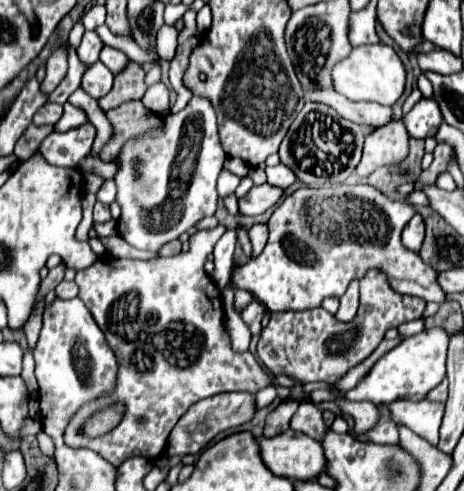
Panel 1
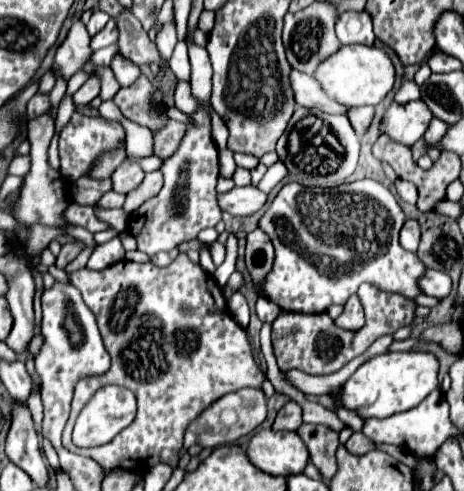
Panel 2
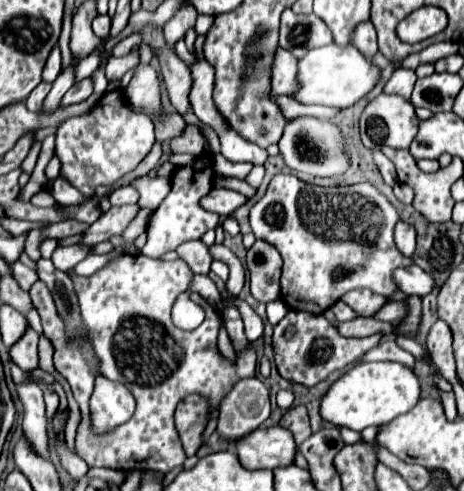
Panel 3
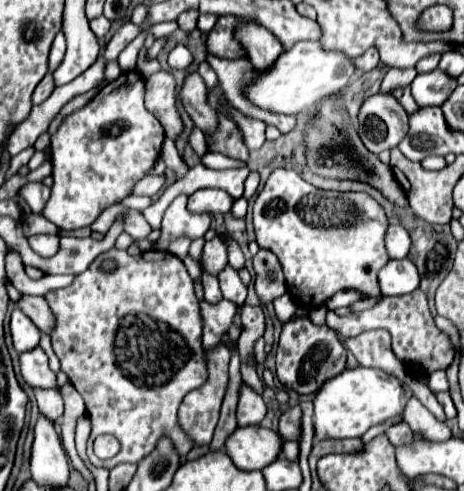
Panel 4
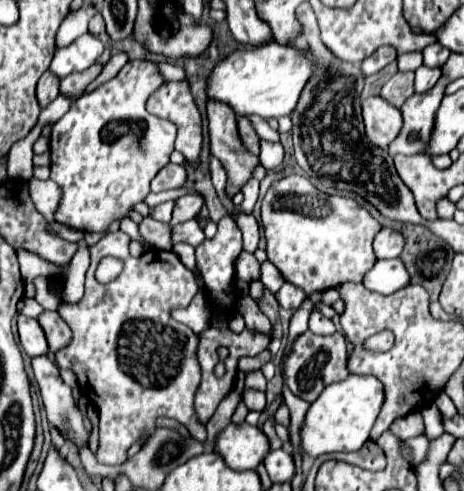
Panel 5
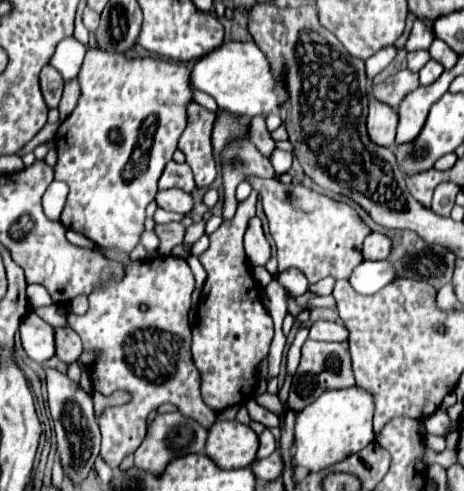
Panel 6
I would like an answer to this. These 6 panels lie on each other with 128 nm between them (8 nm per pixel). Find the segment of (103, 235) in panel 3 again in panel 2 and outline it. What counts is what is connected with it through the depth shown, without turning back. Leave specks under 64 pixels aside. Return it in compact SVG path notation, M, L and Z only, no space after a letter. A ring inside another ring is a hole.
M156 170L156 172L146 174L146 176L144 176L144 182L142 182L134 192L126 194L126 196L128 196L128 198L126 198L126 206L124 206L126 214L130 214L132 210L136 210L142 202L150 200L152 196L156 196L160 188L162 188L162 176L160 176L160 172ZM76 242L76 244L68 244L68 246L64 246L62 250L60 250L60 254L56 256L56 262L54 262L54 266L56 268L60 268L60 270L64 270L76 256L78 256L78 252L84 248L84 244L82 242Z

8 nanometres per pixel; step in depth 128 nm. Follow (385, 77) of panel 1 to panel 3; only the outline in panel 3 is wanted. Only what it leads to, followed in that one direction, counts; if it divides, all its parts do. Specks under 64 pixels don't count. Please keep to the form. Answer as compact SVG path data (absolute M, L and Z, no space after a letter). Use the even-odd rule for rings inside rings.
M324 46L310 50L298 62L298 80L302 90L294 96L294 100L302 104L322 104L322 106L336 106L336 108L350 108L358 100L366 98L374 86L380 82L380 68L368 60L360 50L354 46Z

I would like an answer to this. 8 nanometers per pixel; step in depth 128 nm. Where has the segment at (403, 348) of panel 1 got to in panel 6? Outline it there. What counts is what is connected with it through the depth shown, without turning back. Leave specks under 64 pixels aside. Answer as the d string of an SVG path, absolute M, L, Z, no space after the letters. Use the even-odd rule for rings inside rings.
M352 386L324 392L316 402L298 412L294 430L298 466L316 472L366 448L374 440L372 416L374 416L374 398L364 388Z

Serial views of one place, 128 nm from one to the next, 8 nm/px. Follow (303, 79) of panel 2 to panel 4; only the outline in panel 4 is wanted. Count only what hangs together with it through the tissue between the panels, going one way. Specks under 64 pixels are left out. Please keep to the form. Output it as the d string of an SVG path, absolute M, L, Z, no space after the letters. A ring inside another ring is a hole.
M244 24L236 30L236 38L244 44L248 52L248 60L258 70L268 70L284 52L282 44L272 36L272 32L264 30L258 24Z

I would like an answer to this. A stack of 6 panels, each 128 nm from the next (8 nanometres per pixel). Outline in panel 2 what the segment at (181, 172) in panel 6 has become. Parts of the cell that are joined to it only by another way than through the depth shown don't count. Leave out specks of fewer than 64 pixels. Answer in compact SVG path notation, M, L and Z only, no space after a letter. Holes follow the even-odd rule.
M106 192L98 202L96 206L98 208L120 208L124 204L124 194L116 194L116 192Z

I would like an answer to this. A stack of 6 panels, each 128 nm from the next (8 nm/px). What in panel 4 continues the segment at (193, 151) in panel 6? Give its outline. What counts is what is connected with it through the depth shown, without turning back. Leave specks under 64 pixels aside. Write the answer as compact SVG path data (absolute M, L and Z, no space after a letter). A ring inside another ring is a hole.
M160 70L152 76L144 76L144 88L146 88L146 94L144 94L146 110L160 120L166 136L176 138L176 134L182 130L182 120L174 106L176 82L172 74Z

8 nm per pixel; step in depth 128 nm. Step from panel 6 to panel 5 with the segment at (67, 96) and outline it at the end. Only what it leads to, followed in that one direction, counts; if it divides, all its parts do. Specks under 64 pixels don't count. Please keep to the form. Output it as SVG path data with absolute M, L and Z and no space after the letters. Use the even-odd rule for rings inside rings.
M96 62L96 64L92 64L92 68L84 70L84 72L80 72L80 74L72 74L70 78L64 78L64 80L60 82L60 92L76 98L76 94L82 94L84 88L102 72L102 68L104 68L104 64Z

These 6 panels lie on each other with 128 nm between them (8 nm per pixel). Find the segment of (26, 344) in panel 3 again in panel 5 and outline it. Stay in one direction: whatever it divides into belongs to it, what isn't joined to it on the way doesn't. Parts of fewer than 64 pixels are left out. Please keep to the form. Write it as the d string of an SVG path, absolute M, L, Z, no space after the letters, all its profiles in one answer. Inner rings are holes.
M48 356L32 358L34 378L38 382L48 422L64 432L74 444L86 444L88 432L82 424L82 412L74 406L72 388L60 378L58 366Z

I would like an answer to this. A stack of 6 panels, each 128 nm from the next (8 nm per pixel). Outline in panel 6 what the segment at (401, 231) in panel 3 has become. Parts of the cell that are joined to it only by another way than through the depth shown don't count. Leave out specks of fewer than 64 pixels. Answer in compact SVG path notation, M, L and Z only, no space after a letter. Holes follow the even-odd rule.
M372 232L364 240L364 258L366 260L386 260L392 252L392 240L386 234Z

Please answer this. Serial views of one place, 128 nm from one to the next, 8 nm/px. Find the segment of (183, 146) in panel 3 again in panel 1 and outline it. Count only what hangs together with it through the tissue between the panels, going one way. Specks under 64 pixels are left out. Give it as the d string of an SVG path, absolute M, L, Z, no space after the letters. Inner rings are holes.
M128 100L120 104L118 108L108 110L106 118L110 120L114 132L112 132L112 138L106 142L106 146L100 152L100 158L104 162L110 162L112 158L116 158L116 154L120 152L126 140L162 124L162 118L150 112L148 108L144 108L140 100Z

